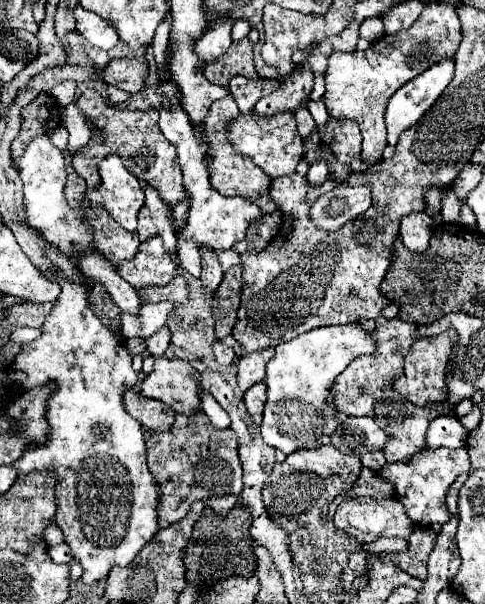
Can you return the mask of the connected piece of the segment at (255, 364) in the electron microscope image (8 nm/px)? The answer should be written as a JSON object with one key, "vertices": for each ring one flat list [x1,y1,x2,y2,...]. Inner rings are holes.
{"vertices":[[267,349,267,351,257,351,257,353,243,355,239,359,239,363,237,363,237,367,239,367,237,385,239,385,241,393,245,393,251,385,257,385,259,381,265,379,265,365,273,357,275,357,275,351]]}

